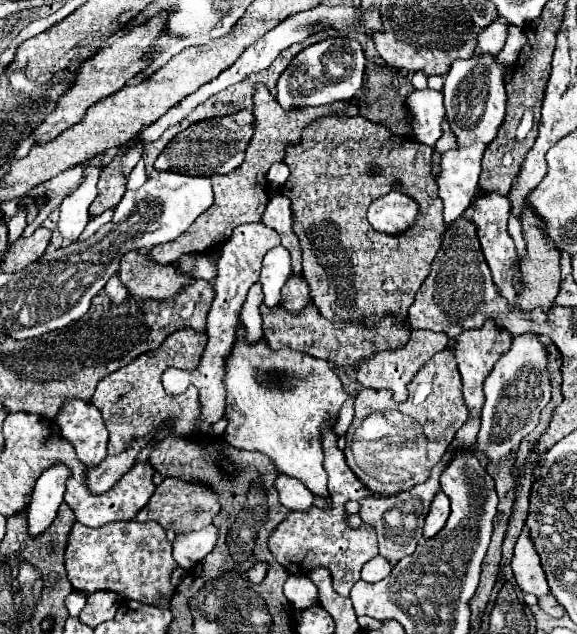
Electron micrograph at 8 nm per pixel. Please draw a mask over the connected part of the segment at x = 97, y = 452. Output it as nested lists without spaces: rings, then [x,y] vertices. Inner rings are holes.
[[[70,400],[70,404],[58,412],[54,422],[60,428],[60,434],[74,446],[78,460],[88,470],[96,468],[108,456],[108,430],[102,414],[90,402]]]

